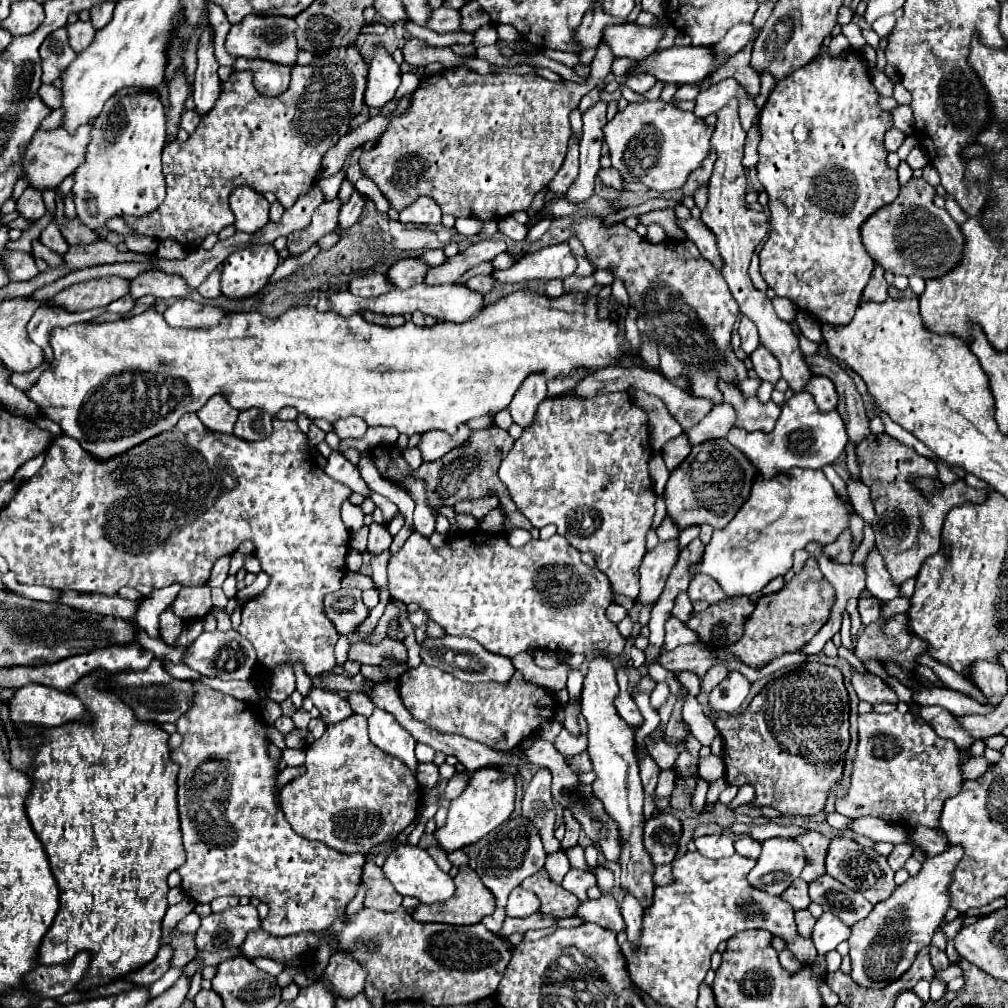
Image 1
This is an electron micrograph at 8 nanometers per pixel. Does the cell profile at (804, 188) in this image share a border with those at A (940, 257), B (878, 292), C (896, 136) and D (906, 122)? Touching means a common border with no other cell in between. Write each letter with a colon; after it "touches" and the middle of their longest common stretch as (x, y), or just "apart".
A: touches (866, 218)
B: touches (867, 282)
C: touches (883, 139)
D: touches (891, 119)

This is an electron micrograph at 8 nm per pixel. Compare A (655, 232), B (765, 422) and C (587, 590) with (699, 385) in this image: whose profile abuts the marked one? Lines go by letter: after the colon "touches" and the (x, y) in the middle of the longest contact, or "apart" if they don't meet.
A: touches (655, 242)
B: touches (721, 389)
C: apart

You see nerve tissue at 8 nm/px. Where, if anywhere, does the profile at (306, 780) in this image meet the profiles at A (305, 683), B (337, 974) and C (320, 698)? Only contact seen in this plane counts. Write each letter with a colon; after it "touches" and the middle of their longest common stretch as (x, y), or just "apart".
A: apart
B: apart
C: touches (340, 720)

